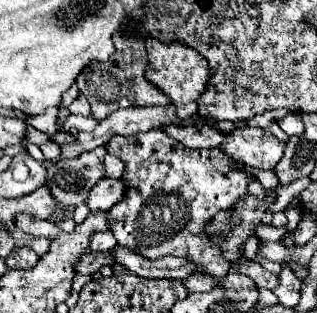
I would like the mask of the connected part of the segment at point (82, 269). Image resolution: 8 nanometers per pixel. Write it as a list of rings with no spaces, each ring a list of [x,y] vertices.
[[[114,250],[90,252],[90,254],[84,254],[82,260],[76,264],[76,274],[90,276],[98,272],[102,266],[112,266],[112,264],[114,264]]]

